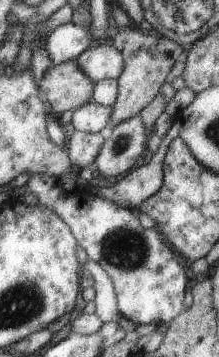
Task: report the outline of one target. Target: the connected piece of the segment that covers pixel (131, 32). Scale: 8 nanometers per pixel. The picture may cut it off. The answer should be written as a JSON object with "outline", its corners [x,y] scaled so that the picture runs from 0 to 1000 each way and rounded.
{"outline":[[[607,73],[539,78],[493,118],[539,146],[562,151],[562,202],[539,216],[539,275],[511,294],[511,319],[502,336],[543,350],[584,333],[612,331],[635,314],[731,263],[726,252],[799,174],[822,168],[826,151],[840,151],[836,129],[735,106],[744,101],[703,92],[667,92],[639,78]]]}

